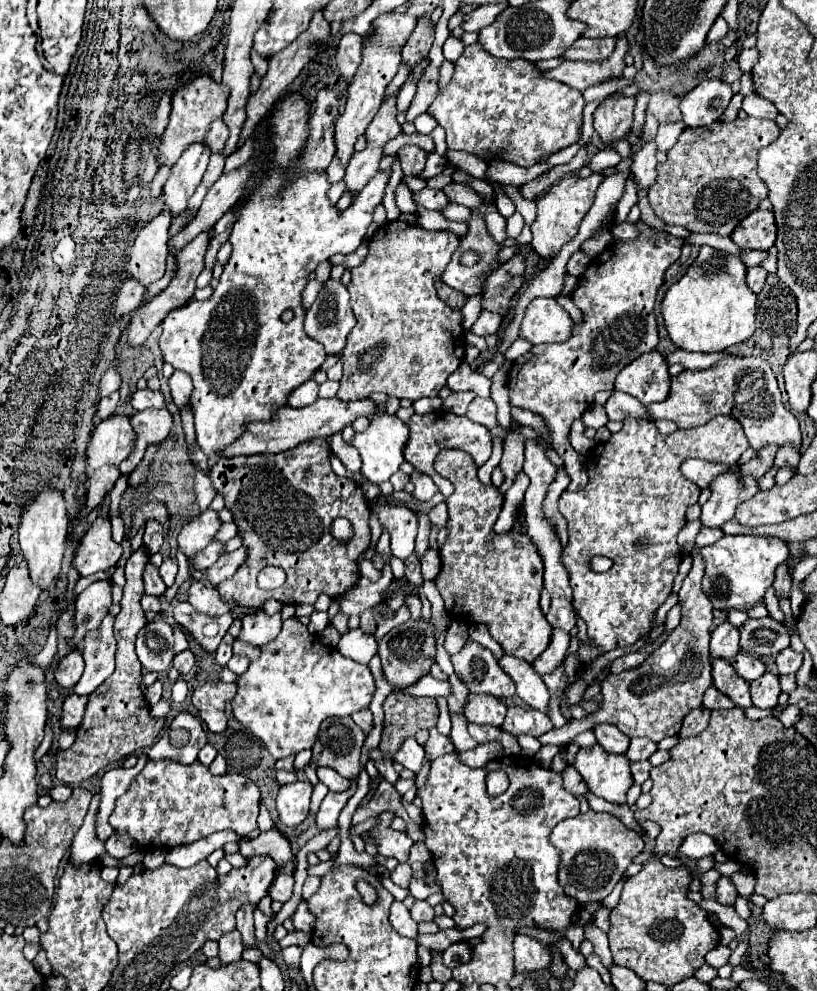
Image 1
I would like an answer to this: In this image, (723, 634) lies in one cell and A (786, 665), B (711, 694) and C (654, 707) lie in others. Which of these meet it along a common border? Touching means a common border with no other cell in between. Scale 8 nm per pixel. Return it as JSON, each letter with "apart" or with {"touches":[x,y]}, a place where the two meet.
{"A":"apart","B":"apart","C":{"touches":[708,645]}}

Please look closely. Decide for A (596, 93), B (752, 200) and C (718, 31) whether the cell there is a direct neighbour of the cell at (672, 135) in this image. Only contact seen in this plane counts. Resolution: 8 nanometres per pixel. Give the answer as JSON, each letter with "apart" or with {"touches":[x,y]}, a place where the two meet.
{"A":"apart","B":{"touches":[676,141]},"C":"apart"}

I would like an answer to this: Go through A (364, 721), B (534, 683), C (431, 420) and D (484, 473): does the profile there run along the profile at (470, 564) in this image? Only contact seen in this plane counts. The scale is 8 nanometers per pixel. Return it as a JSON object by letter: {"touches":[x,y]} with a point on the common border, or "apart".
{"A":"apart","B":{"touches":[517,657]},"C":{"touches":[446,477]},"D":{"touches":[481,481]}}

